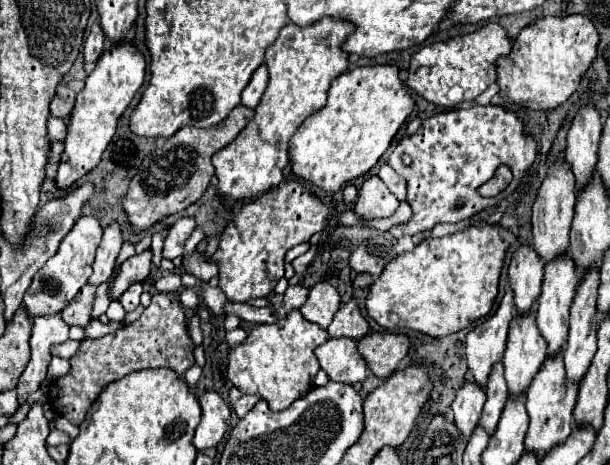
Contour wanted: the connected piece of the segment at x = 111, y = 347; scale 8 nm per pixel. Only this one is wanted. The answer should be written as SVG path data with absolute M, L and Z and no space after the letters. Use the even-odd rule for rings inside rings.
M174 293L152 295L150 307L144 309L142 317L124 329L104 335L100 339L84 339L78 353L70 359L72 371L66 377L56 379L50 385L50 401L54 413L66 417L70 423L80 425L96 401L100 391L124 375L148 369L148 367L170 367L176 369L178 377L184 377L186 369L194 365L194 343L186 333L186 315Z

